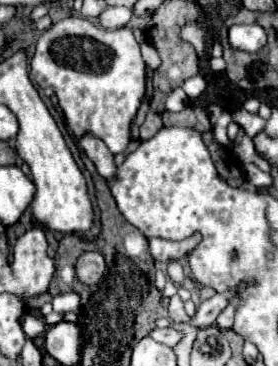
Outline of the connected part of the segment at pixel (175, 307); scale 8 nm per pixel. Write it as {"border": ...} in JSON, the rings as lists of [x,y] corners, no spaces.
{"border":[[[173,295],[169,302],[169,317],[173,321],[179,321],[179,323],[187,323],[189,321],[189,315],[185,313],[183,309],[183,301],[179,299],[179,295]]]}

